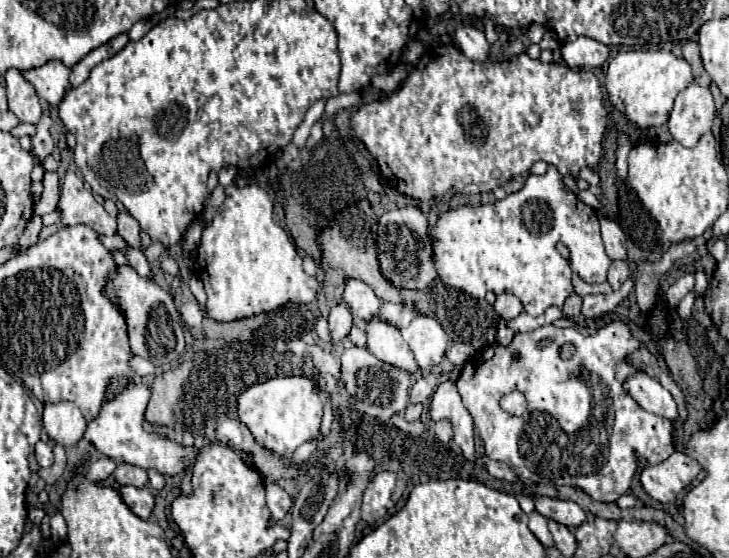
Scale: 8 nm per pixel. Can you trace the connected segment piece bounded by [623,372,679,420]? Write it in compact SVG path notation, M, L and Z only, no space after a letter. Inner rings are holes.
M645 372L633 374L623 386L643 410L659 414L669 420L675 420L679 416L673 396L655 378L649 378Z

